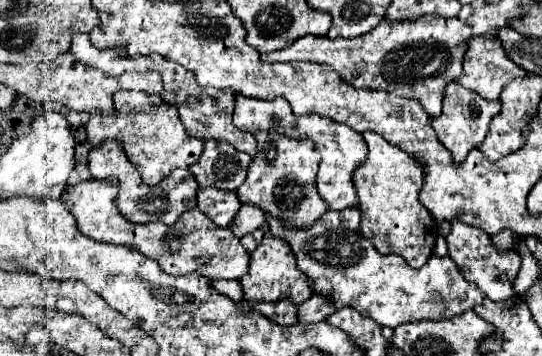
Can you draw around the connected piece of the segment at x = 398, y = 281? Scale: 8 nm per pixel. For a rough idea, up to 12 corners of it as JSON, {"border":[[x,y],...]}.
{"border":[[356,207],[294,239],[312,293],[384,327],[484,299],[450,257],[412,269],[360,233]]}

